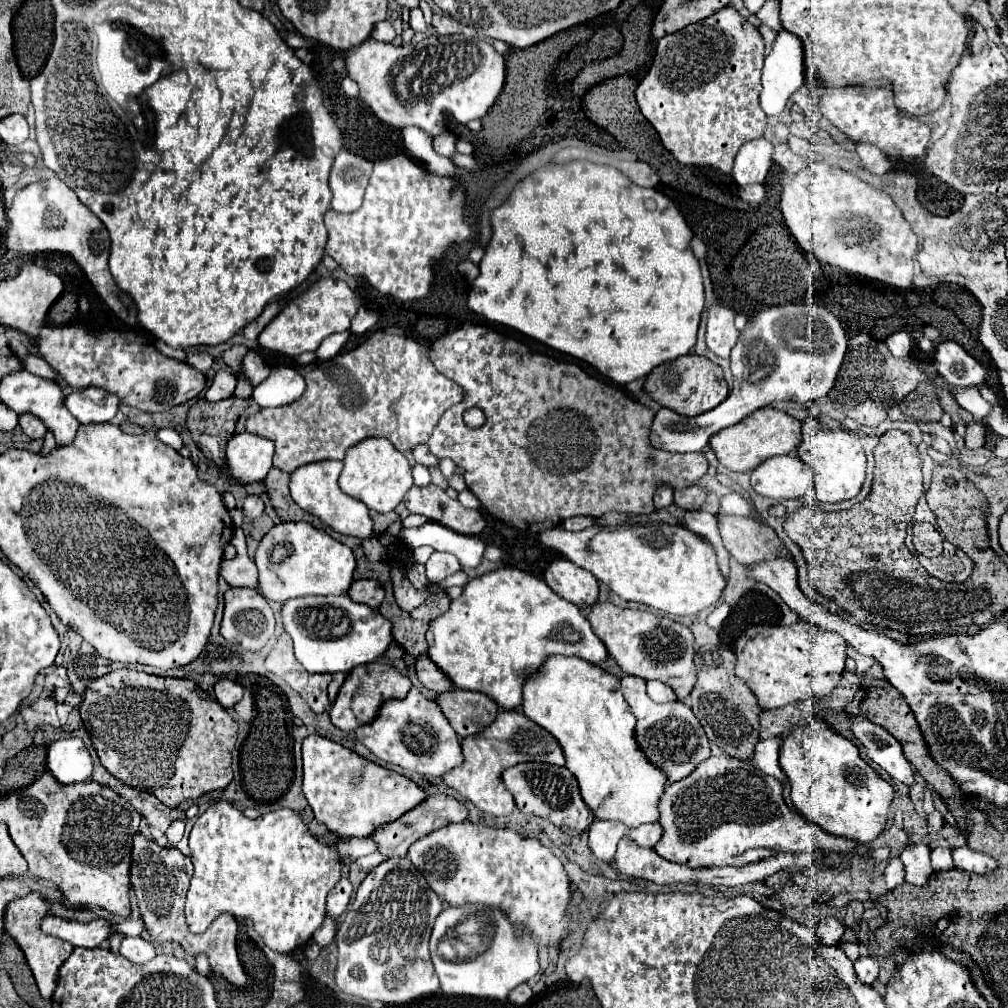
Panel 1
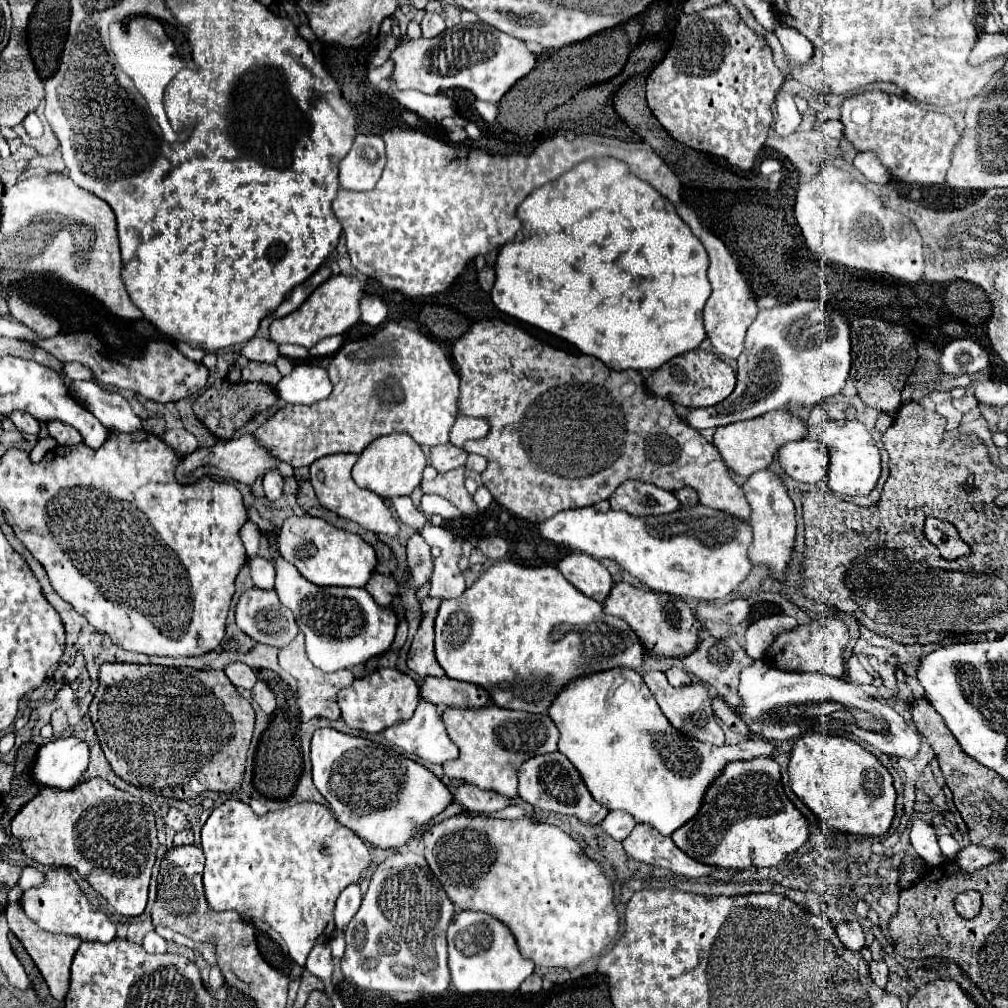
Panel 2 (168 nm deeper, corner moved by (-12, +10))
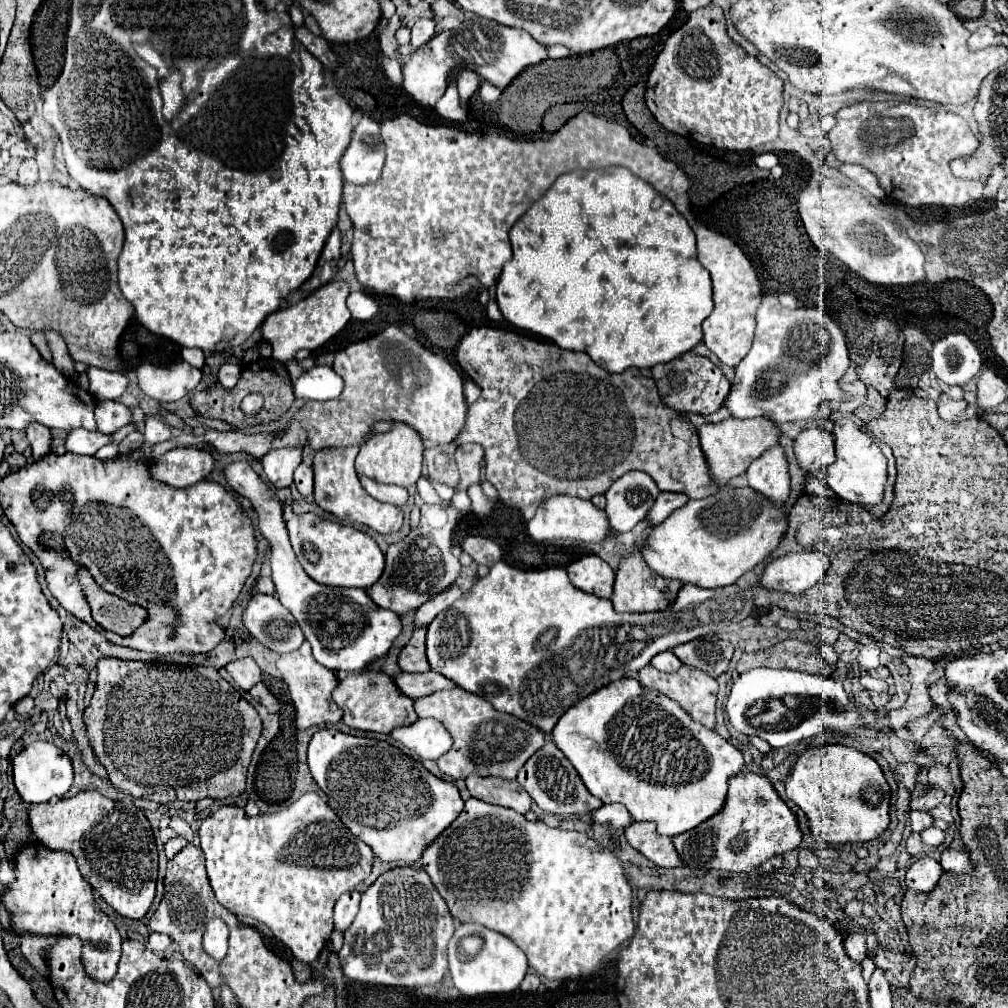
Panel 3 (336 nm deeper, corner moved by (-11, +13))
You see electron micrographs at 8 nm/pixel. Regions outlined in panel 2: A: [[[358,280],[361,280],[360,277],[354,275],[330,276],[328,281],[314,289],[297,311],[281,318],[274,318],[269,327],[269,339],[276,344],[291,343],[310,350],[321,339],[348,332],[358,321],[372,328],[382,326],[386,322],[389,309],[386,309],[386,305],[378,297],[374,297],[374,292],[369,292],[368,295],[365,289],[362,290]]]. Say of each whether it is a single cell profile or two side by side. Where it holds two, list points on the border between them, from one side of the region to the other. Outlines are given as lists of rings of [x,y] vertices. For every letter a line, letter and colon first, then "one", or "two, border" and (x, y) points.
A: two, border (364, 291), (358, 301), (360, 320)

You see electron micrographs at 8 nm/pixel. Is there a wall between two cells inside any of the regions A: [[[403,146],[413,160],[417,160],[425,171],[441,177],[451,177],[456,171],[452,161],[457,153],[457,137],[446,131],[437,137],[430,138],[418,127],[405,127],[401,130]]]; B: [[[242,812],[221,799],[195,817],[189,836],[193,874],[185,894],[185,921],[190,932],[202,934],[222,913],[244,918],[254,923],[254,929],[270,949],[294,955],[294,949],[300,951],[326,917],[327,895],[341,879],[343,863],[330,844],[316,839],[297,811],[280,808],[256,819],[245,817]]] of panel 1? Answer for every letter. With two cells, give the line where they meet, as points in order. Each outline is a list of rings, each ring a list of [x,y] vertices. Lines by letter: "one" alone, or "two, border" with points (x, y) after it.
A: two, border (432, 138), (431, 146), (439, 154), (451, 159)
B: one

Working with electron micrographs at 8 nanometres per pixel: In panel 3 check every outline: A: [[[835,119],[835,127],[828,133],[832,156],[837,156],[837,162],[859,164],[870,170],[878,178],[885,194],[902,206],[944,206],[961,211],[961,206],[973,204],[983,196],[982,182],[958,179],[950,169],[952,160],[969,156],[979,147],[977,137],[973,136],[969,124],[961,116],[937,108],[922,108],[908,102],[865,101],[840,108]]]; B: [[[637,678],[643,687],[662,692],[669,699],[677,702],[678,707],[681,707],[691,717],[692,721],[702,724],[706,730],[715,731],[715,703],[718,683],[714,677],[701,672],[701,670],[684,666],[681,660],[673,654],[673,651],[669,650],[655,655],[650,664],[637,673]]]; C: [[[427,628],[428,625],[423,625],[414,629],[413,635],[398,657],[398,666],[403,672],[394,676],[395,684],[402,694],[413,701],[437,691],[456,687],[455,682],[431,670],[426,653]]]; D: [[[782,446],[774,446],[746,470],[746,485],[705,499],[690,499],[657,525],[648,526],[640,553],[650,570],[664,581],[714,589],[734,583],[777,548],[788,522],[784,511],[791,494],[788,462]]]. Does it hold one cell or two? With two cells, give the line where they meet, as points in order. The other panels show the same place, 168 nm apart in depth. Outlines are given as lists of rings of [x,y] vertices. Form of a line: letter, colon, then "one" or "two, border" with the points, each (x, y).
A: one
B: two, border (650, 663), (660, 671), (665, 672), (676, 671), (683, 666)
C: two, border (430, 670), (416, 672), (403, 672)
D: two, border (745, 485), (763, 496), (776, 508), (783, 509)

